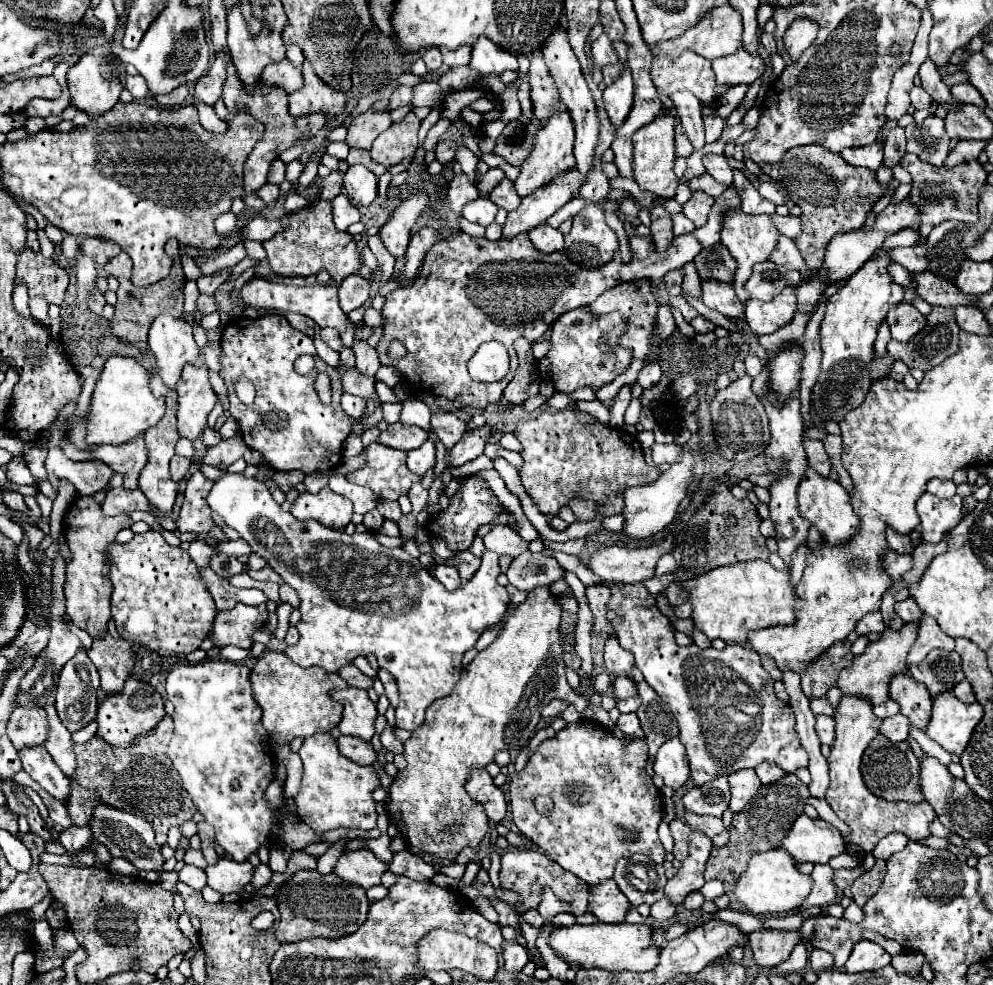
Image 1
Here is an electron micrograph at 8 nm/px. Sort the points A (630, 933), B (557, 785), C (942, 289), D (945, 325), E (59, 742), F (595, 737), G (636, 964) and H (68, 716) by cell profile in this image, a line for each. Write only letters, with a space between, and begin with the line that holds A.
A G
B F
C
D
E
H

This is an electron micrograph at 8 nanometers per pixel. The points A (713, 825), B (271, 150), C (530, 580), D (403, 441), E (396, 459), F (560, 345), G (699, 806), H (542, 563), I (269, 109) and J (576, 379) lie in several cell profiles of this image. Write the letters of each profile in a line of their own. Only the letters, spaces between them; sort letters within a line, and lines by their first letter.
A
B I
C H
D
E
F J
G

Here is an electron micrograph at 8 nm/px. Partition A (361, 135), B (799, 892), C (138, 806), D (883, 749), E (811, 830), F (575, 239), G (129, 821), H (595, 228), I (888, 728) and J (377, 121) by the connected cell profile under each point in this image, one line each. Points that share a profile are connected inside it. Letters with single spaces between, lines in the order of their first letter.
A J
B
C
D
E
F H
G
I

